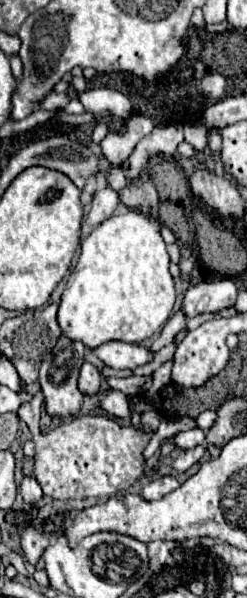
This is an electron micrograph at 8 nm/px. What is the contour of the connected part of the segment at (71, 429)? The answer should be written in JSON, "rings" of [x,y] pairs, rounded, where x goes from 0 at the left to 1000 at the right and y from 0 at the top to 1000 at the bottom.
{"rings":[[[696,605],[664,609],[615,625],[615,649],[591,656],[587,684],[575,689],[575,719],[534,712],[502,716],[462,709],[429,696],[291,696],[275,706],[243,706],[202,722],[138,732],[138,776],[130,796],[170,813],[178,826],[235,836],[275,833],[421,833],[510,819],[583,789],[575,753],[611,734],[607,722],[632,719],[656,694],[607,674],[611,666],[688,639]]]}

